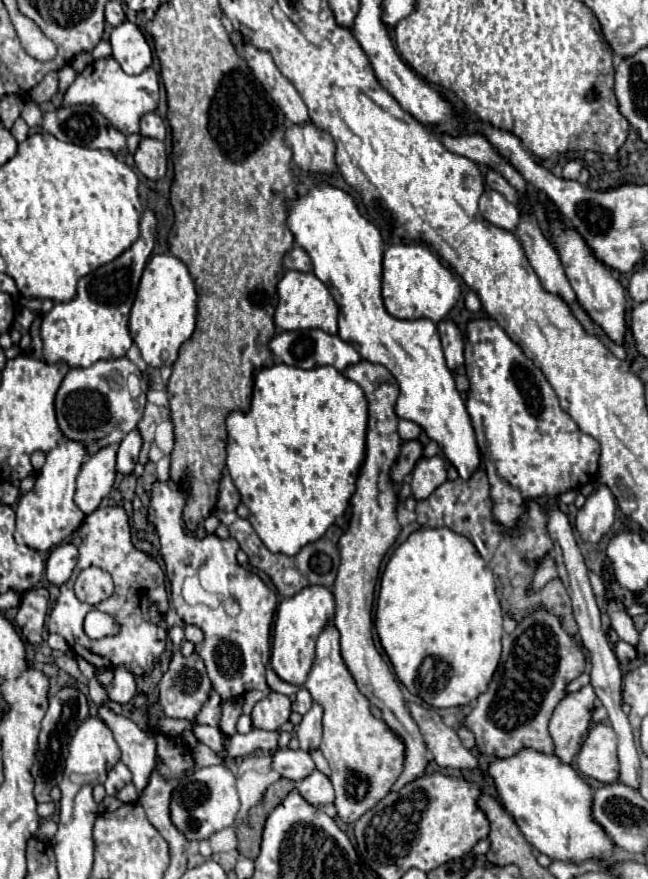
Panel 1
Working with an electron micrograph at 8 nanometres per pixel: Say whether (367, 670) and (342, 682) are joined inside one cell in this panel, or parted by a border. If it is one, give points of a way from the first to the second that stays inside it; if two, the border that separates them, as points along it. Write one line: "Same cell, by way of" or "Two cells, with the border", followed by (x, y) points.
Two cells, with the border (332, 622), (339, 632), (340, 654), (352, 678), (354, 678), (358, 690), (368, 699), (371, 707)

